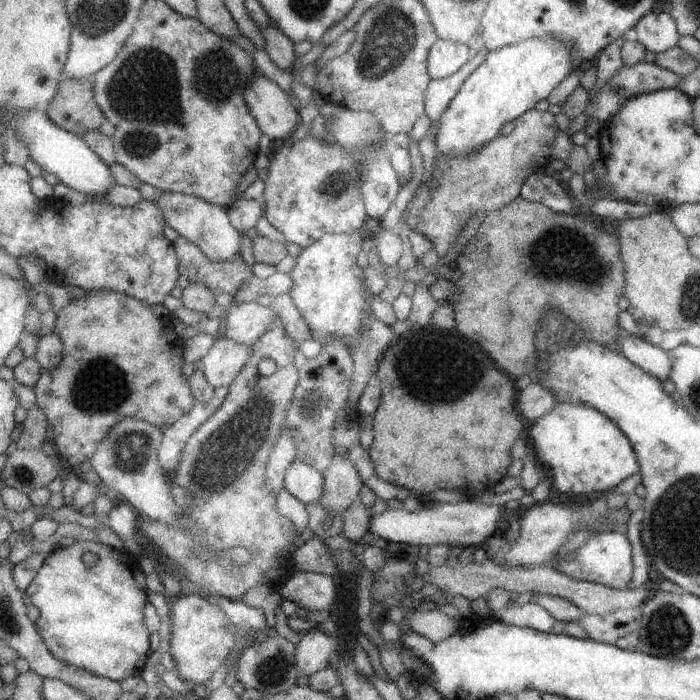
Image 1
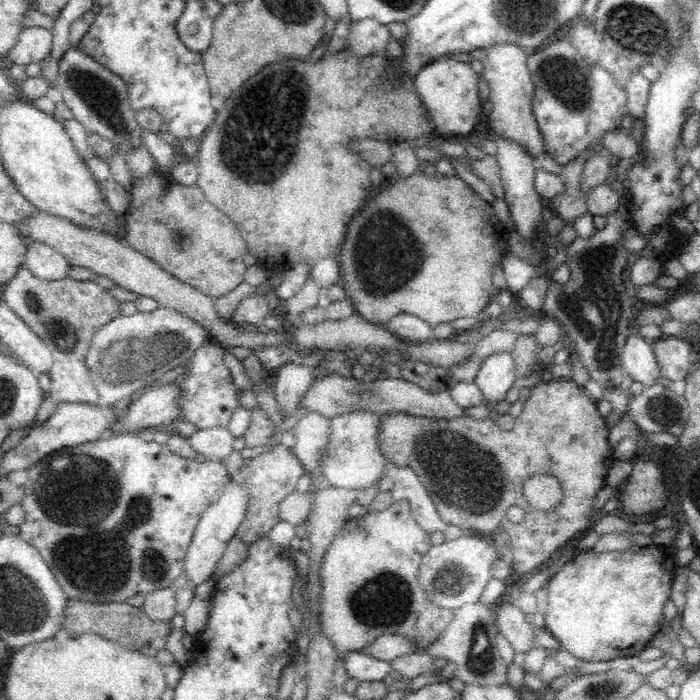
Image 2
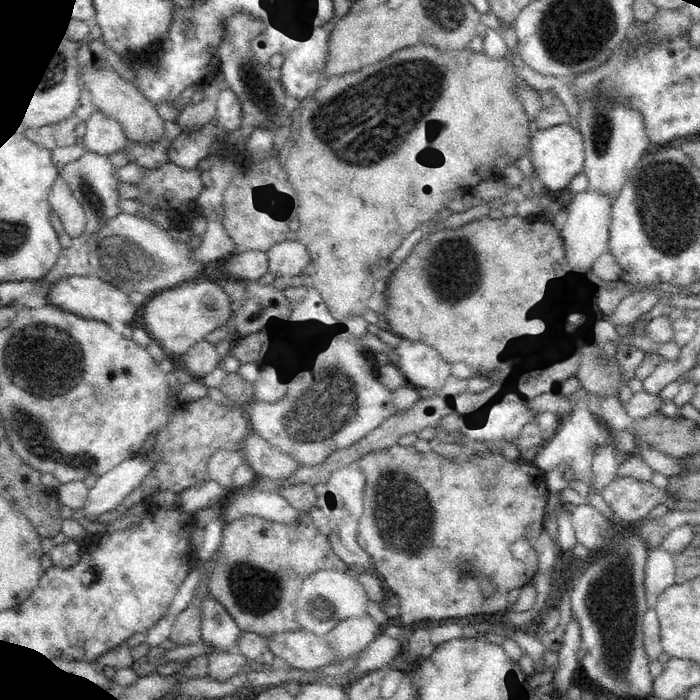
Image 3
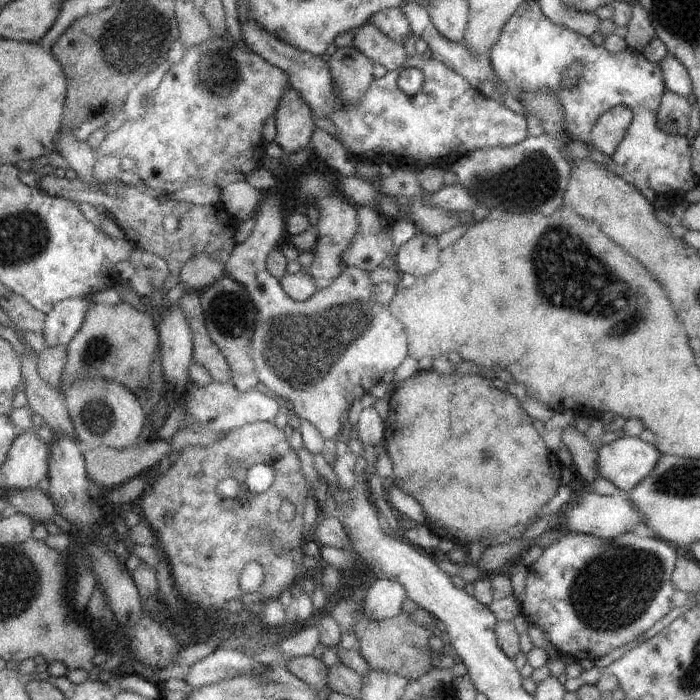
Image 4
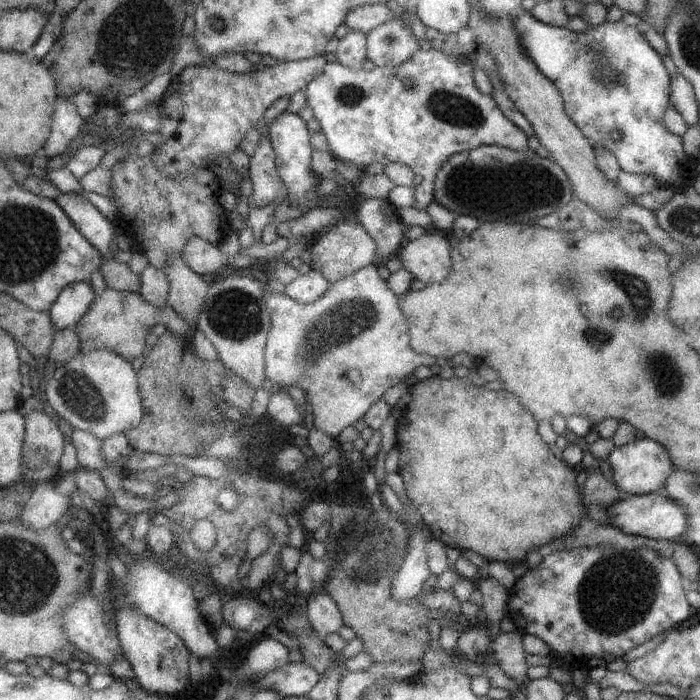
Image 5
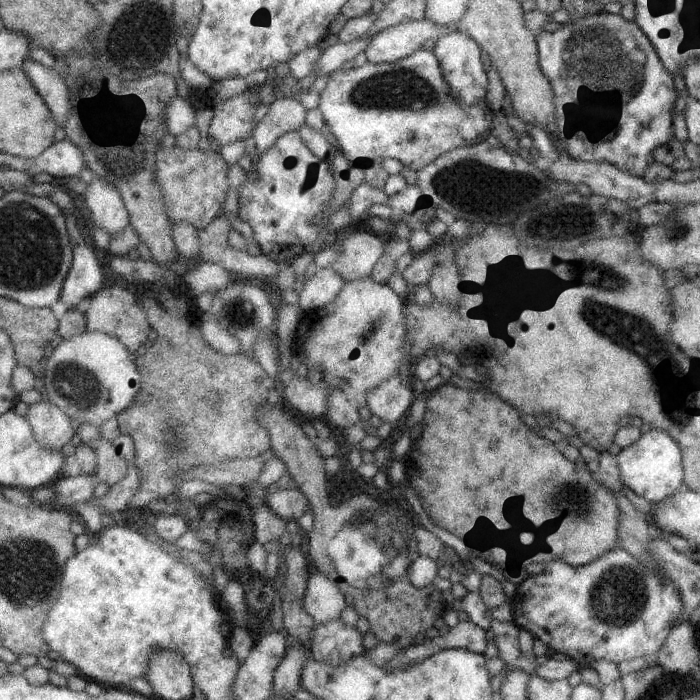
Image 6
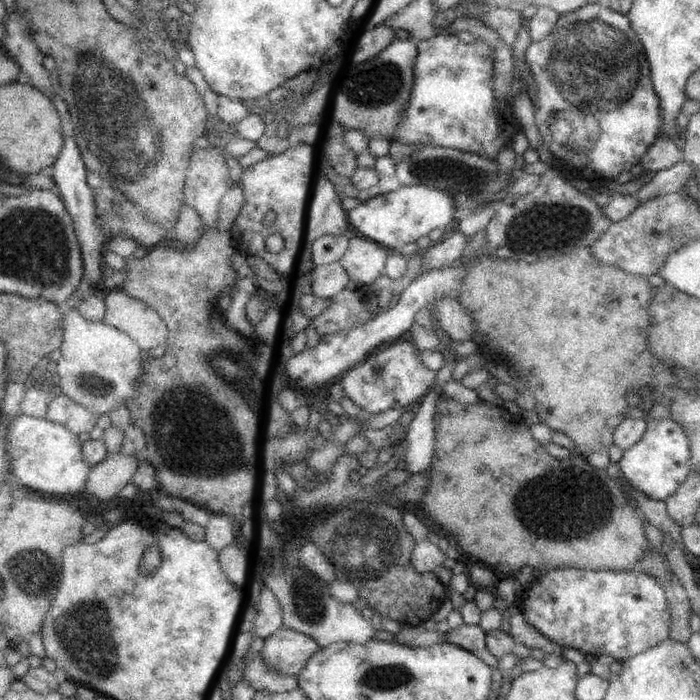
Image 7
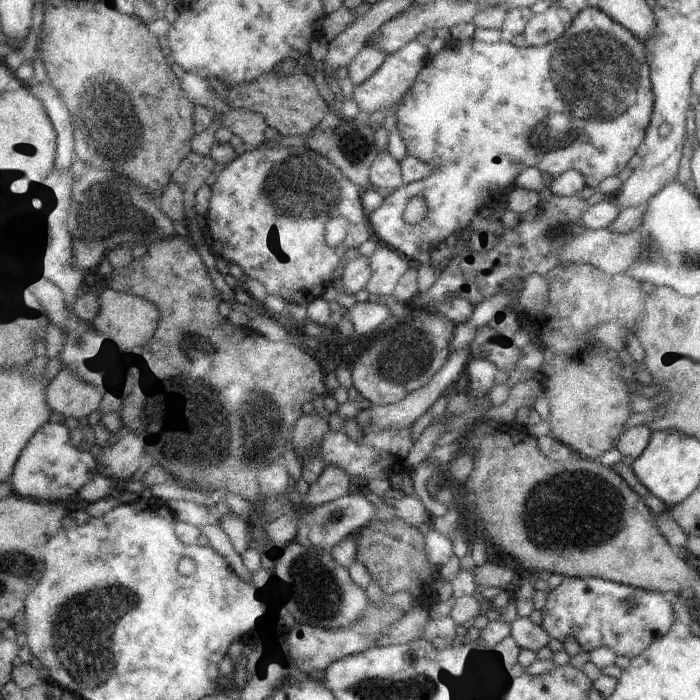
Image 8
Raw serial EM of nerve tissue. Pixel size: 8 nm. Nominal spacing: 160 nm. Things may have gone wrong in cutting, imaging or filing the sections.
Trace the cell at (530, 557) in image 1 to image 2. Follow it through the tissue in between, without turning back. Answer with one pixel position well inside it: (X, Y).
(511, 85)

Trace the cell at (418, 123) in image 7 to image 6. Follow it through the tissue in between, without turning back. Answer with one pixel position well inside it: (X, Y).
(460, 55)

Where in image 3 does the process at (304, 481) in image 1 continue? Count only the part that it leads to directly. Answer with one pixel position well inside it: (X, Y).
(494, 421)

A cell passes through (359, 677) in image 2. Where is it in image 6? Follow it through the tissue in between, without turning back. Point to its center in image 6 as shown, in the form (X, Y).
(86, 280)

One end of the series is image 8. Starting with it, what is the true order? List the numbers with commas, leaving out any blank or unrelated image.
8, 7, 6, 5, 4, 3, 2, 1

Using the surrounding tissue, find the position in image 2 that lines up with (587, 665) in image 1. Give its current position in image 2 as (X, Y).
(660, 107)

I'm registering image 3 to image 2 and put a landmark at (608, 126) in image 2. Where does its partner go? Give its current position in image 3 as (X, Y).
(679, 259)

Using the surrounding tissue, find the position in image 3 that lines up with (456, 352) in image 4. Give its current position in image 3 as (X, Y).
(396, 254)

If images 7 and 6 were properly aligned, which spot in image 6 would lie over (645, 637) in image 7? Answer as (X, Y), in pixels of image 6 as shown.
(650, 638)

